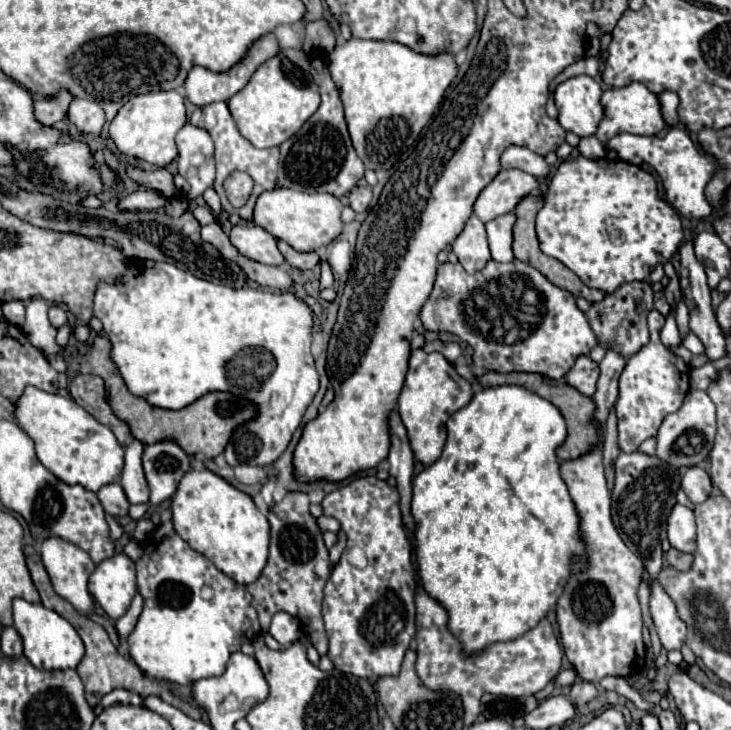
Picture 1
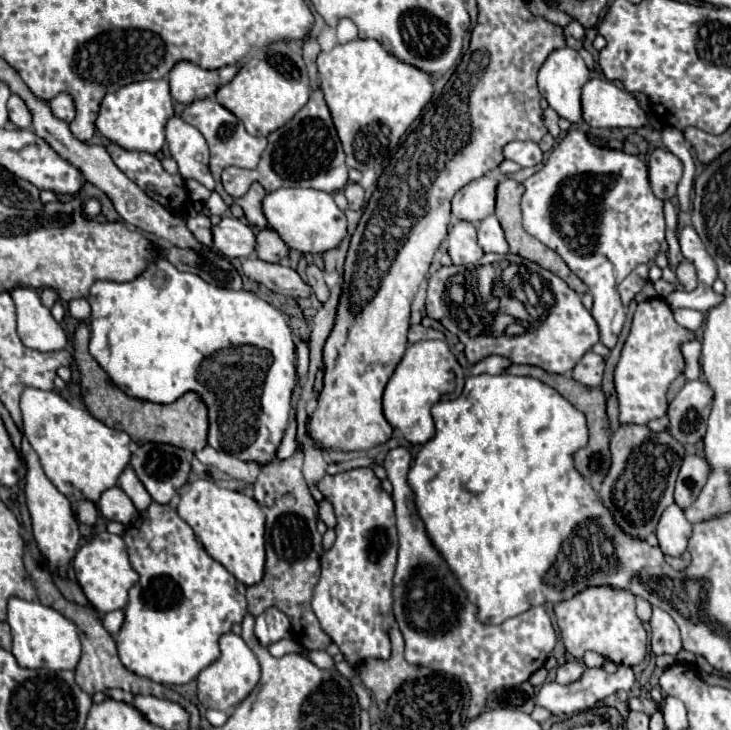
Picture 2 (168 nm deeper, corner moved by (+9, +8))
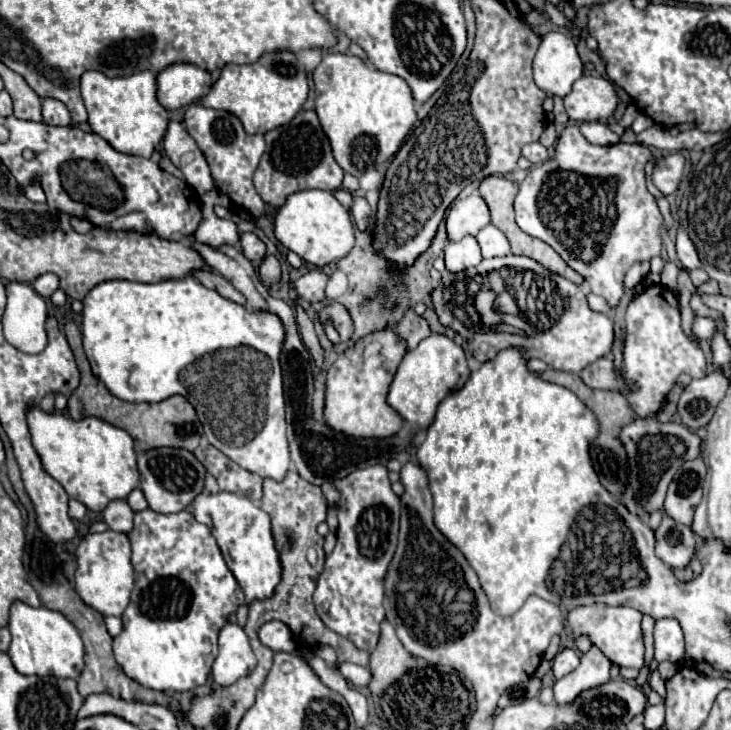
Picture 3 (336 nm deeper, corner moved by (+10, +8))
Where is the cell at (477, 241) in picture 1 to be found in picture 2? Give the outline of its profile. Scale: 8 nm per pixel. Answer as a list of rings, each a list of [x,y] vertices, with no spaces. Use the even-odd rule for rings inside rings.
[[[456,220],[448,230],[448,254],[456,266],[476,264],[484,252],[476,242],[476,226],[472,222]]]

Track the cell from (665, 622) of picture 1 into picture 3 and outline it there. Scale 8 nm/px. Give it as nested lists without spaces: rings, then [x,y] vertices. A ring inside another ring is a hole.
[[[665,618],[655,622],[655,660],[663,662],[681,662],[685,658],[685,642],[683,642],[683,632],[677,620]]]

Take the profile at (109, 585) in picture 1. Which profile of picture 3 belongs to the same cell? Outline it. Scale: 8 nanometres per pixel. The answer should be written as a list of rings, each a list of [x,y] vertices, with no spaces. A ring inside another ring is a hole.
[[[107,530],[103,534],[87,534],[77,546],[77,570],[75,570],[75,590],[81,600],[101,612],[103,616],[121,616],[129,604],[133,590],[133,566],[131,566],[131,546],[127,534]]]

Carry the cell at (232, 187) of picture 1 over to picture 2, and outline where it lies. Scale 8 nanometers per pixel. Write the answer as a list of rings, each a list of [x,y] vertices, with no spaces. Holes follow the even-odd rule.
[[[320,88],[312,90],[308,104],[286,126],[278,128],[268,136],[268,146],[256,170],[228,166],[222,172],[224,190],[232,198],[242,198],[254,180],[258,180],[266,192],[272,192],[282,186],[302,186],[302,188],[316,188],[332,194],[348,184],[346,154],[336,134],[330,110],[324,102],[324,92]]]

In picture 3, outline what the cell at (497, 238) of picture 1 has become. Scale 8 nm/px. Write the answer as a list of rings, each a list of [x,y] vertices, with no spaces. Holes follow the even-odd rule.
[[[493,224],[485,226],[475,238],[477,238],[479,246],[481,246],[483,258],[495,258],[495,256],[507,256],[507,254],[511,254],[509,240],[507,240],[505,234],[503,234],[499,228],[495,228]]]

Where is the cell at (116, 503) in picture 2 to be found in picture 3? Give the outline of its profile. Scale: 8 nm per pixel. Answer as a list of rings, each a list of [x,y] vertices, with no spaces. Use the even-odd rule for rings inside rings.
[[[115,500],[103,510],[103,518],[105,518],[109,530],[113,530],[113,532],[123,532],[123,534],[131,532],[133,516],[135,516],[135,512],[129,508],[129,504],[125,500]]]

